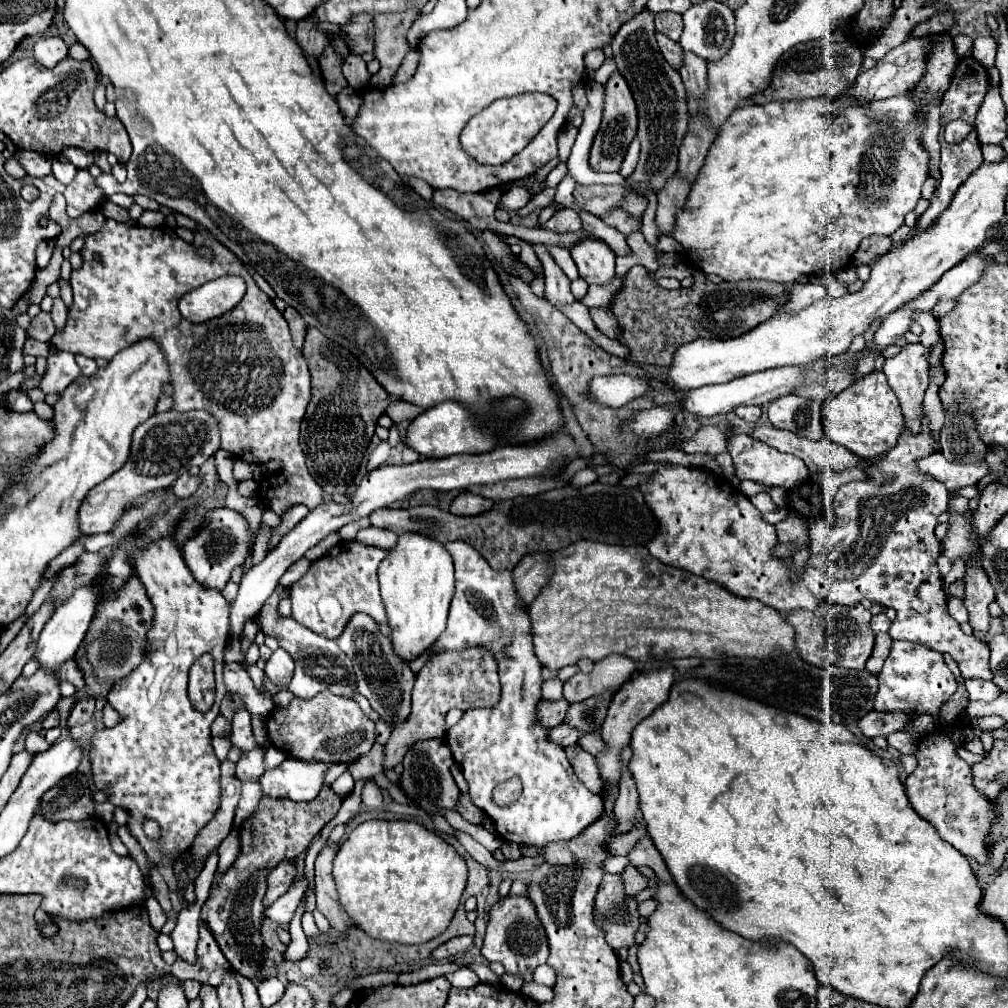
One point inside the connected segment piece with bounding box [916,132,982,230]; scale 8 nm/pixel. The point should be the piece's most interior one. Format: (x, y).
(958, 161)

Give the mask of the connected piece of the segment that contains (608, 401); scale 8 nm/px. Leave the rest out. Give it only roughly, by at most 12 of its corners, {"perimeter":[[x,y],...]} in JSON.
{"perimeter":[[598,376],[590,396],[610,408],[626,406],[648,394],[648,382],[618,376]]}

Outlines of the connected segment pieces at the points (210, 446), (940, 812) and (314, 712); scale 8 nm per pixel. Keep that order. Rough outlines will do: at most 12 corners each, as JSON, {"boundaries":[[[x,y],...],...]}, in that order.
{"boundaries":[[[206,410],[160,412],[80,506],[82,534],[168,488],[220,448]],[[946,730],[918,744],[914,810],[978,864],[990,804]],[[330,692],[272,710],[276,748],[348,764],[374,744],[374,722]]]}

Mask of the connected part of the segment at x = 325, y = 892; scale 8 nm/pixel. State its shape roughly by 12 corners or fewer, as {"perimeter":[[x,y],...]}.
{"perimeter":[[324,846],[316,858],[316,906],[338,934],[354,924],[338,902],[332,860]]}

